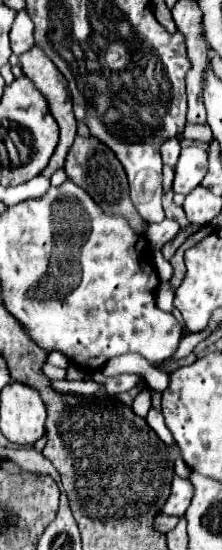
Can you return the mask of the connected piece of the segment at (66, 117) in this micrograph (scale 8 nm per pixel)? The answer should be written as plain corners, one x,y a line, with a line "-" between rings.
34,45
30,51
26,51
24,55
20,55
20,65
22,65
22,71
24,75
28,75
32,79
32,83
44,93
44,97
48,99
48,105
50,105
50,111
54,115
54,119
58,121
60,125
60,141
58,141
58,147
50,159
50,163
46,165
46,169
42,171
44,177
50,179
50,175
56,171
56,169
62,169
64,167
64,161
66,161
66,153
76,137
76,119
74,119
74,111
72,111
72,97
70,97
70,91
68,91
68,85
66,85
66,79
64,75
56,69
56,65
46,57
46,53

